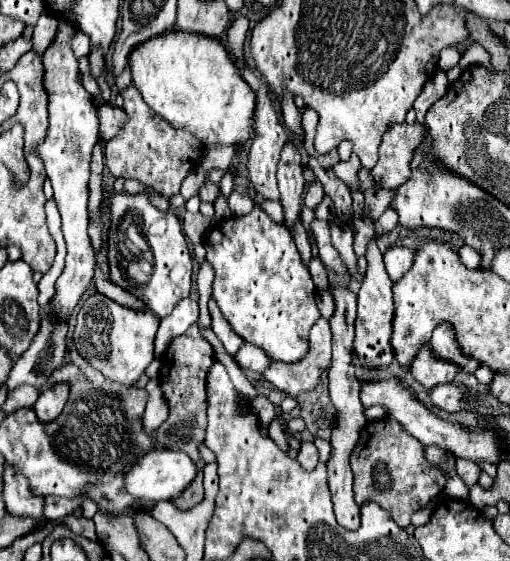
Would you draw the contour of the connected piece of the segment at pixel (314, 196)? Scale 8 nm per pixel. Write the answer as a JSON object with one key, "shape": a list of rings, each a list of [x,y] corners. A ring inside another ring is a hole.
{"shape":[[[319,180],[311,182],[311,186],[309,186],[307,194],[305,194],[305,206],[311,208],[311,210],[315,210],[317,204],[323,200],[323,194],[325,194],[325,192],[323,192],[323,186],[319,184]]]}

